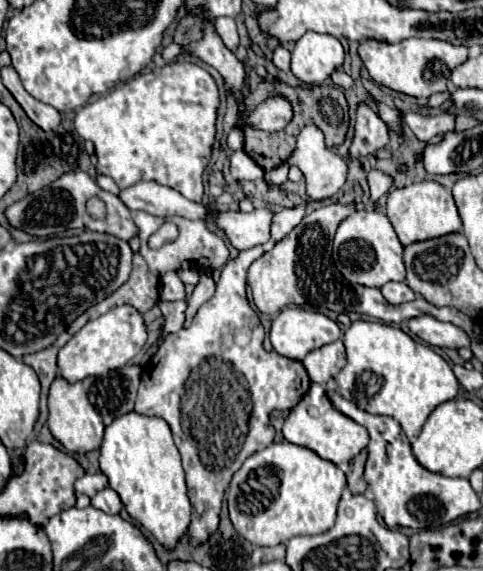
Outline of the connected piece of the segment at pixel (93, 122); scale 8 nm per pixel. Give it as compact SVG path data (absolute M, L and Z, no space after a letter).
M172 62L162 68L162 74L136 74L130 82L118 86L106 96L100 96L80 108L74 118L76 132L84 140L92 140L96 148L96 170L110 176L120 188L128 188L140 180L156 180L172 186L184 198L202 202L204 184L202 174L210 162L212 144L216 140L216 112L220 106L214 78L192 62Z

